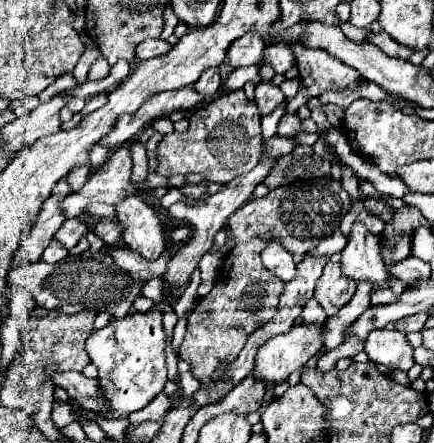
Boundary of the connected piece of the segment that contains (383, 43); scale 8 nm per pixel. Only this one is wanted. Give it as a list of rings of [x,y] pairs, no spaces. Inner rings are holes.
[[[370,32],[368,34],[370,36],[370,42],[372,44],[376,44],[384,54],[388,54],[388,56],[394,56],[394,58],[402,58],[402,60],[406,60],[406,58],[410,58],[410,54],[414,52],[414,50],[408,50],[408,46],[400,46],[396,40],[392,40],[386,32],[380,32],[380,34],[374,34],[374,32]]]

